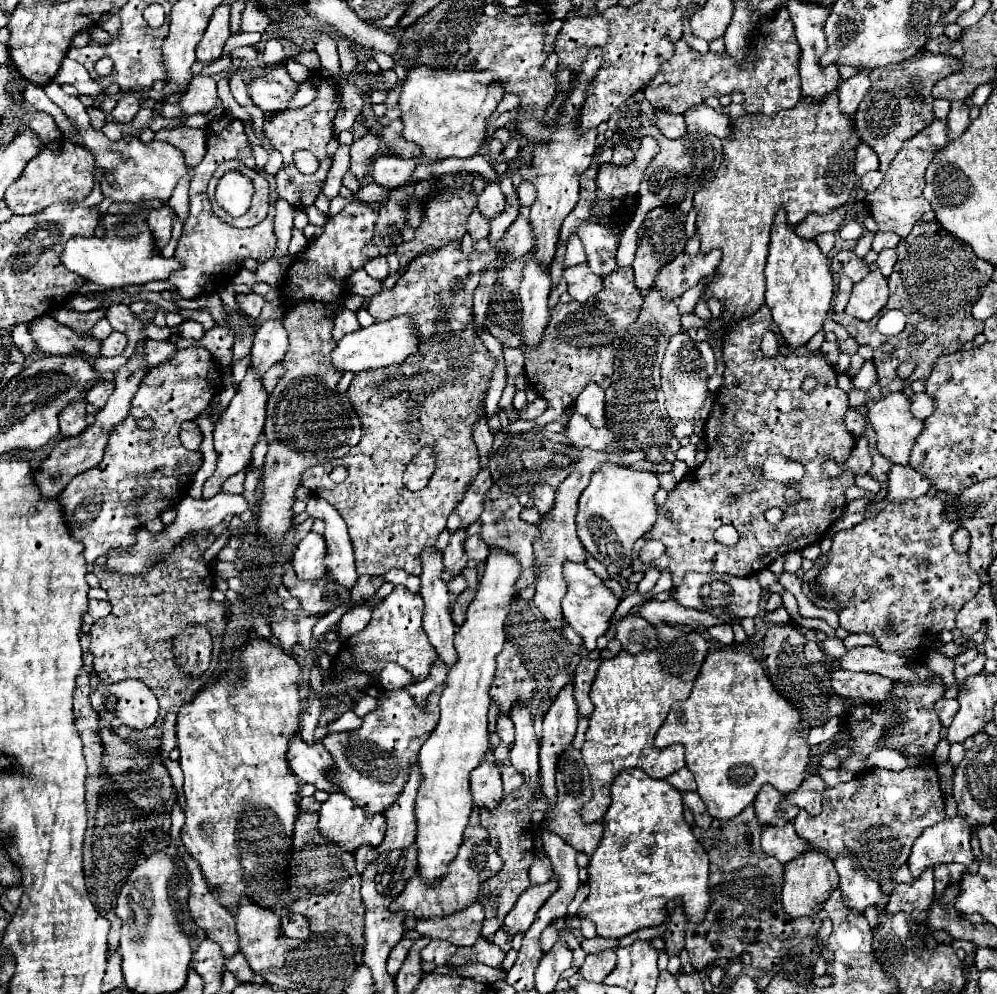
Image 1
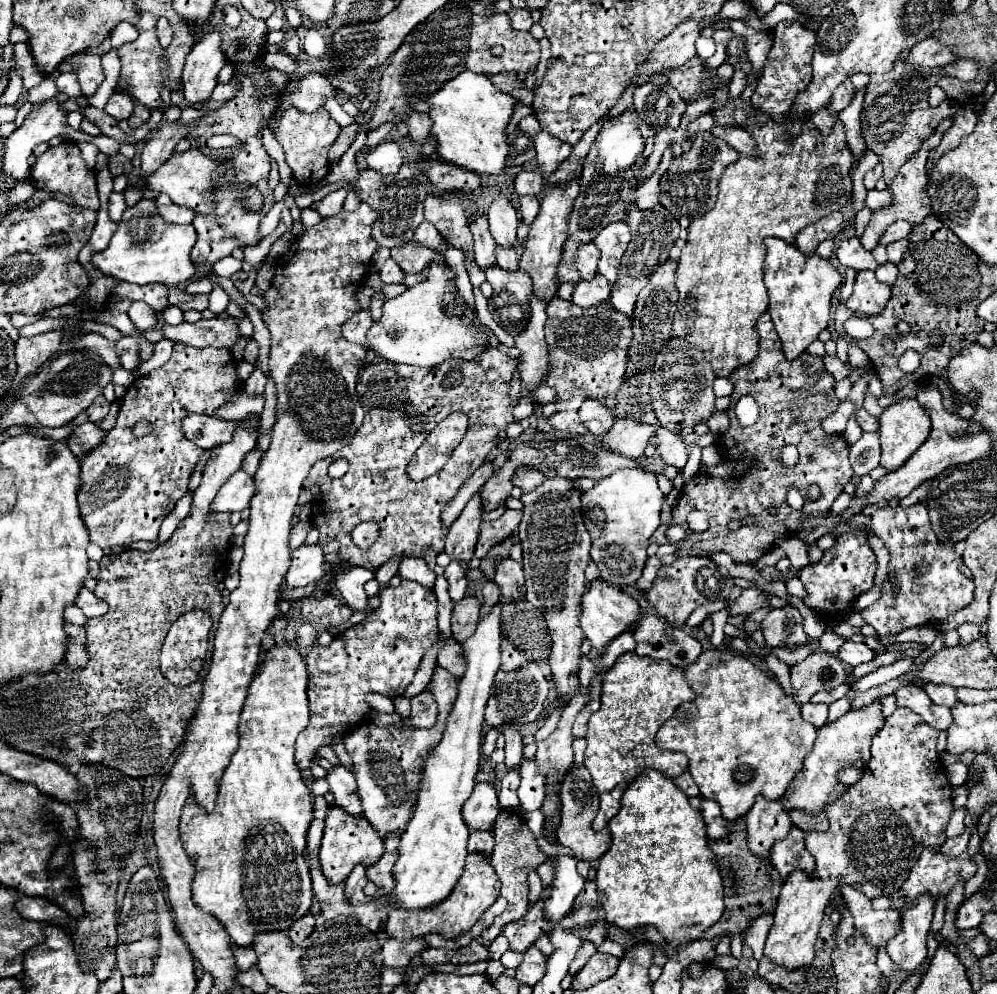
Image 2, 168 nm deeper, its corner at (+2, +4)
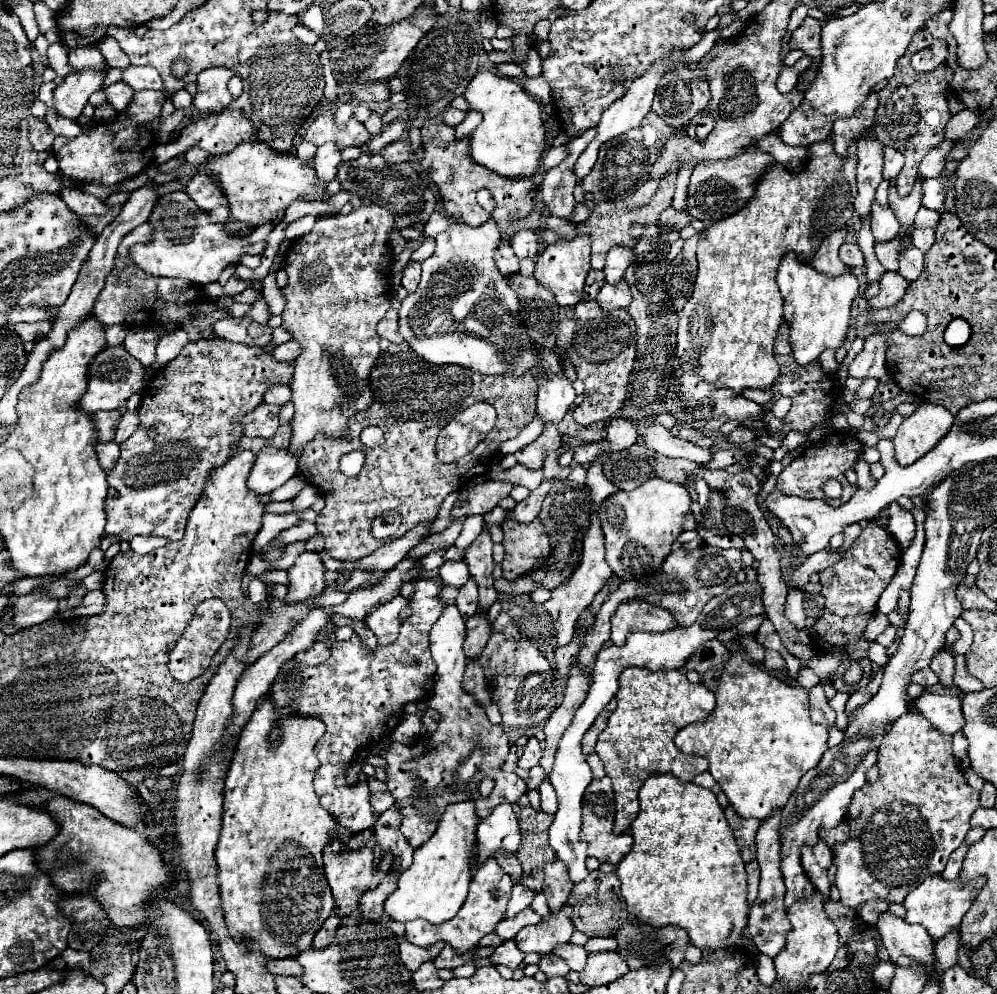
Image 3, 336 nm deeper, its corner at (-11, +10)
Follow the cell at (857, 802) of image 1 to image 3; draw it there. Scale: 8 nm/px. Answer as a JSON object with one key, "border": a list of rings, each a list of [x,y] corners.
{"border":[[[910,711],[892,725],[878,749],[878,769],[878,781],[866,783],[852,797],[848,807],[850,839],[832,849],[838,867],[836,887],[840,891],[840,903],[852,911],[858,911],[868,901],[904,903],[904,897],[924,877],[942,873],[950,853],[964,843],[970,817],[980,807],[980,793],[964,781],[962,769],[952,755],[952,737],[936,731],[922,713]]]}

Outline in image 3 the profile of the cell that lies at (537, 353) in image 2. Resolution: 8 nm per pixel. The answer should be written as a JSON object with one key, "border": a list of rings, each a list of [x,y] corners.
{"border":[[[542,349],[540,359],[544,369],[552,373],[552,379],[536,379],[538,381],[538,417],[544,423],[560,423],[574,403],[576,391],[572,383],[564,377],[564,369],[560,365],[558,353],[550,349]]]}

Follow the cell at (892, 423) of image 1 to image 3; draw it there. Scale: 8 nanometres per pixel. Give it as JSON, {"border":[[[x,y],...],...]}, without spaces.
{"border":[[[922,403],[916,413],[904,419],[894,437],[896,461],[902,467],[912,465],[934,449],[934,445],[950,431],[952,425],[954,415],[948,409],[942,405]]]}

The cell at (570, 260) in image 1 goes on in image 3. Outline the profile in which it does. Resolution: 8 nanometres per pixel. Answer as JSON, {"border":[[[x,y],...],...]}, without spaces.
{"border":[[[616,247],[608,253],[606,257],[606,267],[604,267],[604,275],[606,275],[606,281],[610,285],[616,285],[624,279],[624,273],[626,269],[634,263],[634,257],[636,253],[632,253],[632,249],[626,249],[626,247]]]}

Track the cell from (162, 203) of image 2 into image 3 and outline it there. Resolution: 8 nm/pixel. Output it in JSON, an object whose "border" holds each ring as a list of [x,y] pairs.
{"border":[[[198,173],[190,179],[186,193],[196,201],[196,205],[210,213],[210,219],[216,223],[232,225],[228,213],[228,199],[220,193],[220,185],[216,181],[208,181],[208,173]]]}

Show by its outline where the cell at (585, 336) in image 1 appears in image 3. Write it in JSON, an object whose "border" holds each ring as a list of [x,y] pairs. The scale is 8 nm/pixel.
{"border":[[[580,301],[576,307],[560,307],[560,325],[556,345],[566,351],[576,367],[578,379],[584,383],[584,407],[574,409],[574,419],[580,425],[590,425],[612,417],[626,399],[628,375],[636,359],[636,327],[628,311],[604,311],[596,301]]]}

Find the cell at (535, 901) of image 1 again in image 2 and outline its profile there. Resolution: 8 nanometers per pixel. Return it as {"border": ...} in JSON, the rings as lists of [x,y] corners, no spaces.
{"border":[[[549,887],[541,893],[541,899],[527,909],[527,915],[515,923],[507,923],[503,927],[503,935],[507,937],[513,951],[525,951],[529,945],[535,943],[537,937],[549,933],[549,925],[545,923],[543,913],[543,899],[549,895]]]}

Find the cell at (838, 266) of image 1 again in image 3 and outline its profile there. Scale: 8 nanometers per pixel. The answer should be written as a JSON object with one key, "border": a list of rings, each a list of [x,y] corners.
{"border":[[[872,205],[872,233],[876,241],[892,241],[900,231],[900,223],[890,207]]]}

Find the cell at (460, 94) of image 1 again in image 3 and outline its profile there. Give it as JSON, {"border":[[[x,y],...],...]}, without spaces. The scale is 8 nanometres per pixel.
{"border":[[[480,71],[468,85],[464,97],[470,107],[482,111],[484,121],[470,135],[472,159],[502,177],[522,179],[540,171],[540,159],[548,147],[546,127],[542,119],[540,103],[534,101],[522,85],[508,77],[498,77],[492,71]]]}

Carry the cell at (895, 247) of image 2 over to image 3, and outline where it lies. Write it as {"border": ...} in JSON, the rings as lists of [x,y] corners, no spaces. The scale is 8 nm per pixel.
{"border":[[[914,229],[912,243],[914,243],[914,247],[918,247],[920,251],[926,253],[934,243],[934,229]]]}

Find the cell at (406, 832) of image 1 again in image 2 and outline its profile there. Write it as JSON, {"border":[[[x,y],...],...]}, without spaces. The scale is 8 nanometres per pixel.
{"border":[[[399,833],[385,837],[385,853],[381,859],[377,859],[371,867],[367,867],[367,879],[373,881],[377,887],[383,887],[385,893],[391,893],[395,889],[395,877],[393,877],[393,865],[399,857]]]}

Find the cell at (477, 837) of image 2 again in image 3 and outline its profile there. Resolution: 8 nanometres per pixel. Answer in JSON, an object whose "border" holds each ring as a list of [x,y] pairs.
{"border":[[[500,853],[498,857],[500,857],[500,859],[496,859],[496,861],[498,861],[498,865],[502,867],[502,871],[508,873],[514,883],[518,883],[520,877],[522,877],[522,867],[520,867],[520,863],[516,861],[516,857],[514,857],[514,855],[506,855],[506,853]]]}

